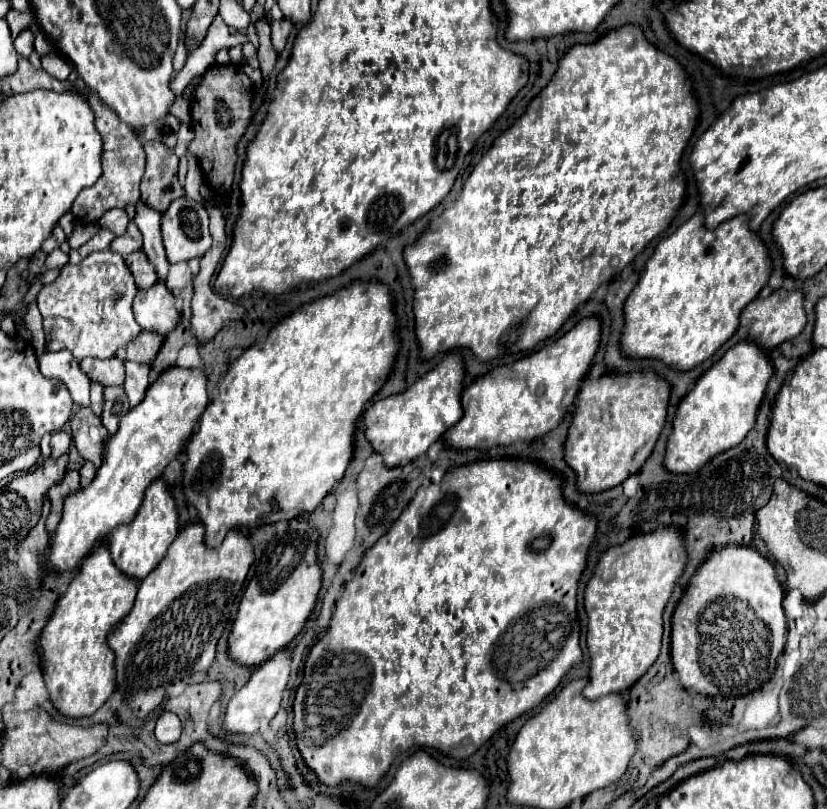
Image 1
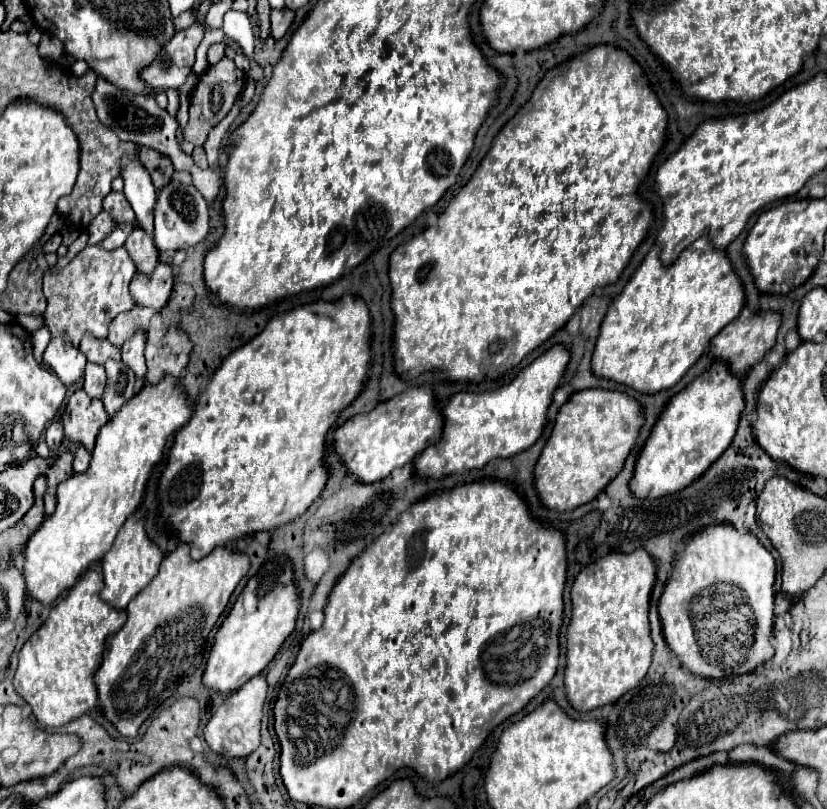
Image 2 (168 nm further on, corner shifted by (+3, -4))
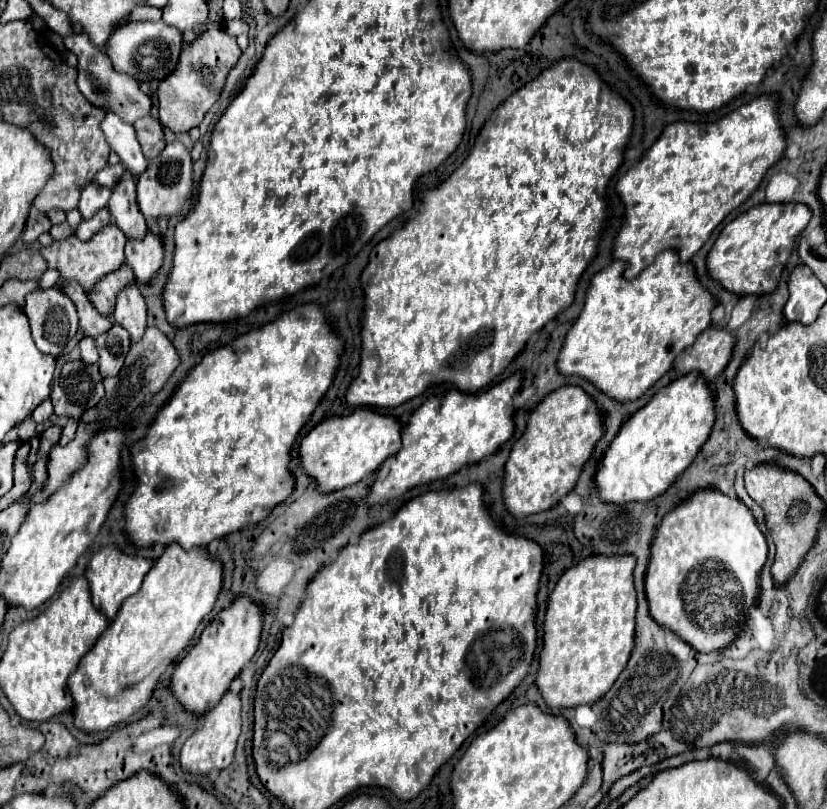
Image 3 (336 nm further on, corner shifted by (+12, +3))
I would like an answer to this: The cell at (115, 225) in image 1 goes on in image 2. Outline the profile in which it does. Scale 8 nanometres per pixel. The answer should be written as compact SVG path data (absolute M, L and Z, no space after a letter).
M110 192L106 198L104 198L104 210L108 210L116 224L134 224L134 210L130 208L130 202L126 200L124 192Z

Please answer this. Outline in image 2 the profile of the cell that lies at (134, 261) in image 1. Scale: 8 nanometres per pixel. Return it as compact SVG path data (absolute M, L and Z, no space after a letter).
M134 226L132 234L126 238L124 246L126 246L130 258L134 260L138 272L146 272L148 274L158 264L158 248L154 246L152 236L150 234L146 236L146 232L142 228Z

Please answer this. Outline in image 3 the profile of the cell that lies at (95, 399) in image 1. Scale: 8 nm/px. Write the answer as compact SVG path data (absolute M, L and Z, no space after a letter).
M83 339L79 343L79 349L81 349L81 361L85 361L85 365L95 365L99 361L99 353L93 339Z

